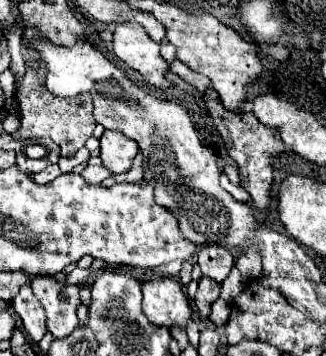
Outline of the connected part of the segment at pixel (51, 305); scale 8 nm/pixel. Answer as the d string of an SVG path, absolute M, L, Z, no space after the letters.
M38 275L32 283L32 291L46 311L48 331L58 339L68 337L78 327L78 285L64 285L46 275Z

